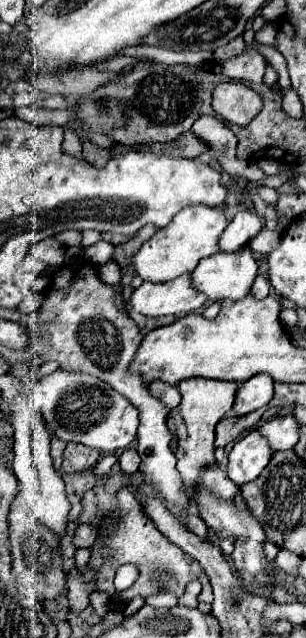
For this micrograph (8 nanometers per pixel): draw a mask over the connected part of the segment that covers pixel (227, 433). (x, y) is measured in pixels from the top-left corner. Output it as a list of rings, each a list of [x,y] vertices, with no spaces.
[[[262,410],[250,412],[246,416],[226,416],[226,418],[222,418],[218,422],[218,426],[216,426],[216,442],[214,442],[214,446],[224,448],[230,442],[238,440],[248,428],[252,428],[260,420],[260,414],[262,414]]]

